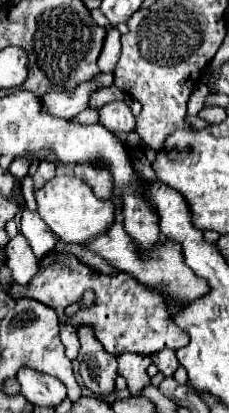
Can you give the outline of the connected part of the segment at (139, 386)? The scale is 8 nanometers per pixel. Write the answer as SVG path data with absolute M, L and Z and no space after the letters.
M120 354L118 356L118 374L126 378L128 390L132 396L140 396L146 386L150 386L150 378L146 368L150 366L150 356L140 354Z

